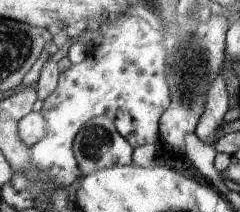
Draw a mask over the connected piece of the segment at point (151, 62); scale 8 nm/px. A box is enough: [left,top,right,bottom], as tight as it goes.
[32,16,170,186]

